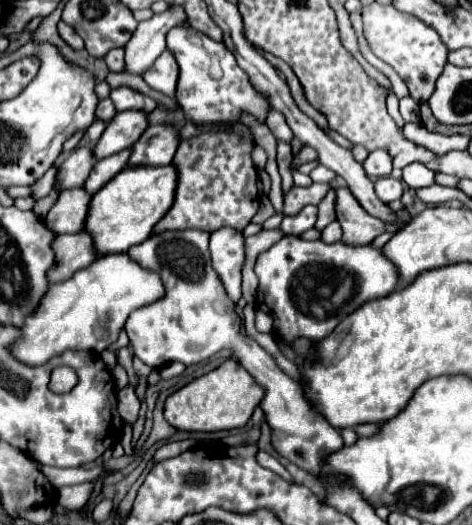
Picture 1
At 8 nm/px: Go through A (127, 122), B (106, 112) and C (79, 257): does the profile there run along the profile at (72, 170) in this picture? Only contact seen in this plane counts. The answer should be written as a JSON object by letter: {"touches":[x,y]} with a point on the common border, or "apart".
{"A":{"touches":[93,152]},"B":"apart","C":"apart"}

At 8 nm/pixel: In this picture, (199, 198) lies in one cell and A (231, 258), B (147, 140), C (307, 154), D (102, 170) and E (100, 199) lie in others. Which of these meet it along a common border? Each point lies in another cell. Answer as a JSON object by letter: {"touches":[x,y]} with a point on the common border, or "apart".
{"A":{"touches":[226,226]},"B":{"touches":[175,151]},"C":"apart","D":"apart","E":{"touches":[174,196]}}

